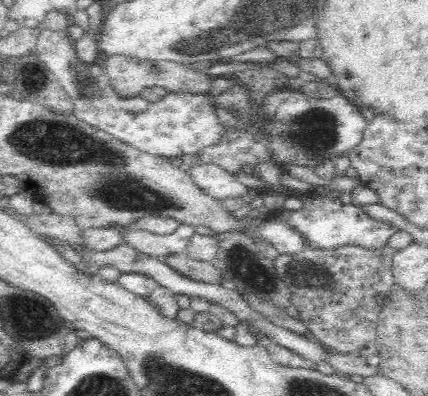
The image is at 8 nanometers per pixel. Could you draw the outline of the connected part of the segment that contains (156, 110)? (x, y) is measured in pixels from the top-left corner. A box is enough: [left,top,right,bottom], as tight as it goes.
[35,29,224,157]

